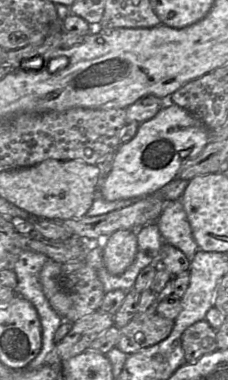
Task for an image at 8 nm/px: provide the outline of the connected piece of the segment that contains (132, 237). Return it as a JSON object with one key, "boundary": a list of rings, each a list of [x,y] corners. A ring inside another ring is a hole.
{"boundary":[[[120,229],[103,242],[103,262],[106,270],[113,274],[122,274],[134,261],[137,253],[136,231]]]}

